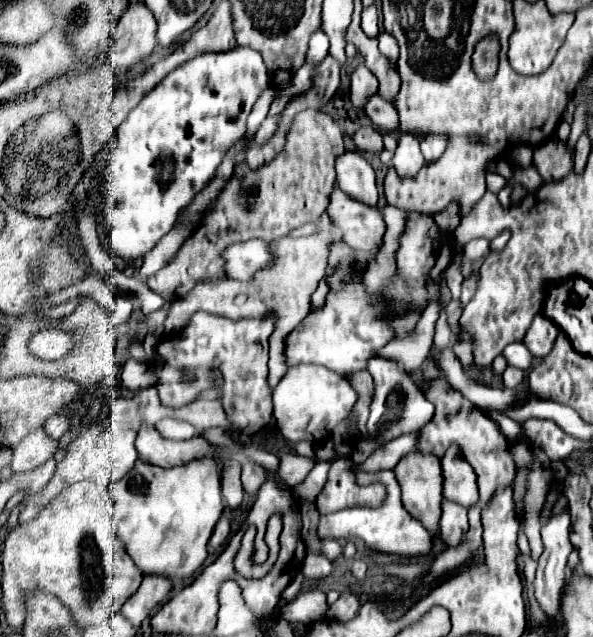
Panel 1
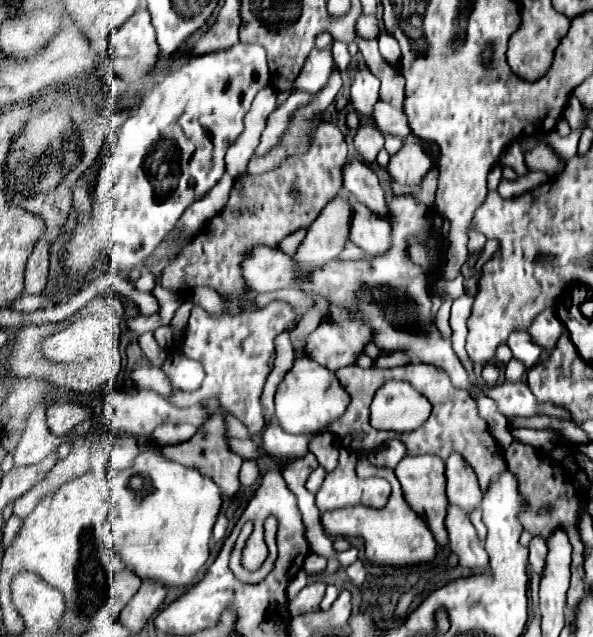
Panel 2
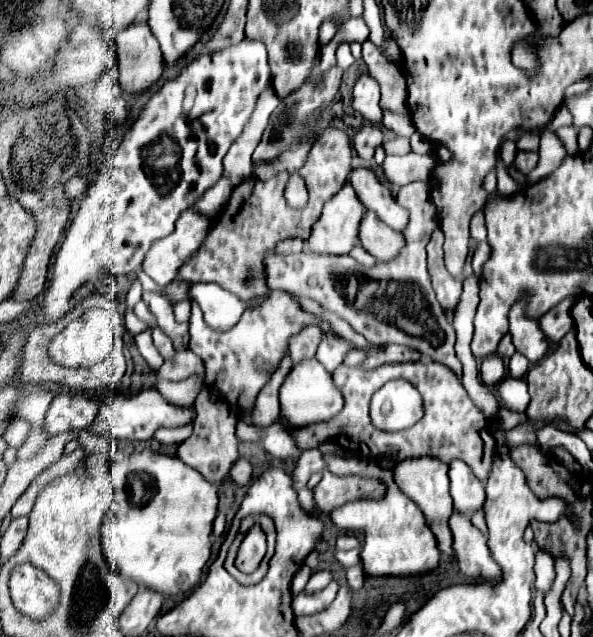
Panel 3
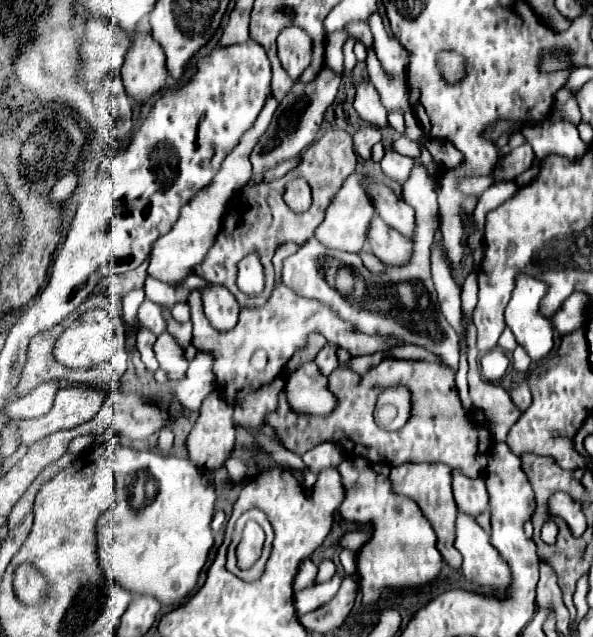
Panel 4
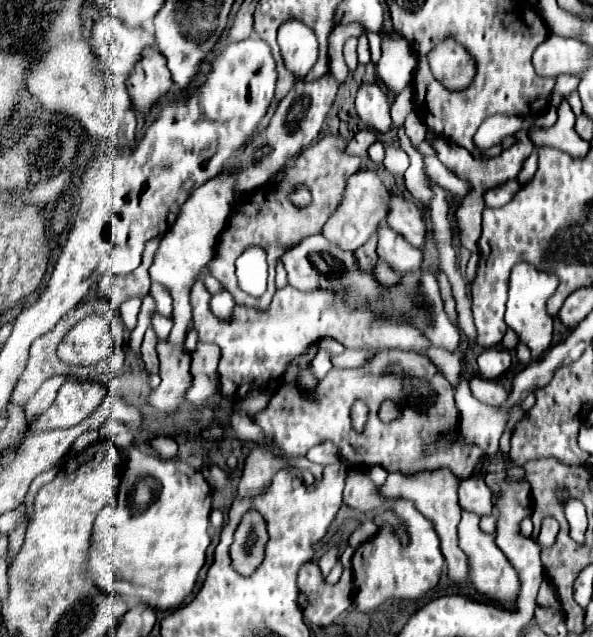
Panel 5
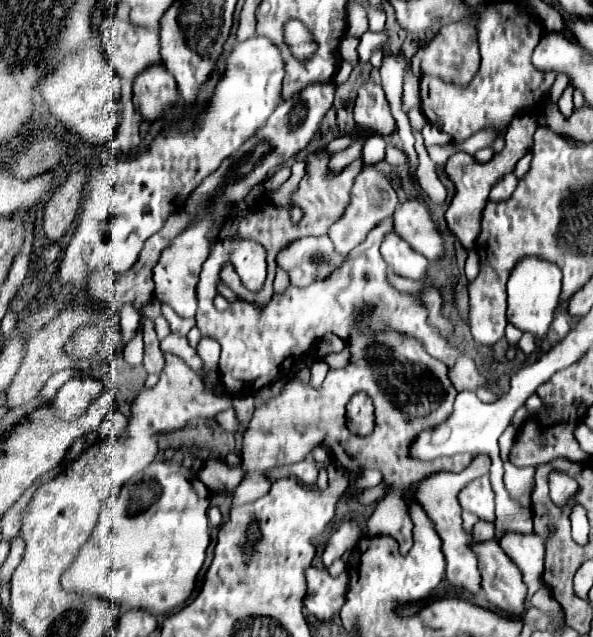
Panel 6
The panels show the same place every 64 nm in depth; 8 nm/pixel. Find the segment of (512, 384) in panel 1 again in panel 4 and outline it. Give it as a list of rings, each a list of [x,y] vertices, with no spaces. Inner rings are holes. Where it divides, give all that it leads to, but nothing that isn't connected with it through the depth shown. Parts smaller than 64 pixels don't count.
[[[518,346],[518,348],[514,350],[512,360],[514,360],[514,368],[520,370],[520,372],[528,372],[530,366],[532,366],[532,360],[530,360],[530,356],[526,354],[526,350],[524,350],[522,346]]]

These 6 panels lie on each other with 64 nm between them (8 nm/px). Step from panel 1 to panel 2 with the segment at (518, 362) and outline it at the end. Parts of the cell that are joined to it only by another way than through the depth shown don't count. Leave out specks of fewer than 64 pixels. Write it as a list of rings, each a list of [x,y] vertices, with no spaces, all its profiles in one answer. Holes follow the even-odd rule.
[[[514,330],[508,338],[508,346],[510,346],[514,358],[522,360],[528,368],[534,366],[540,360],[542,352],[544,352],[542,346],[532,342],[532,336],[530,336],[528,330]]]

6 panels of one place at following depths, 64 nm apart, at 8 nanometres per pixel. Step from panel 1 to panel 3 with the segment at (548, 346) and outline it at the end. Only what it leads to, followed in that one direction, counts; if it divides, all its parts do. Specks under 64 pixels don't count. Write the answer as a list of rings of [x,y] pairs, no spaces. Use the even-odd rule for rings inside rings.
[[[574,296],[562,300],[556,308],[552,308],[540,318],[540,326],[550,342],[558,342],[566,332],[574,328],[574,318],[570,316],[570,308],[574,306],[574,300],[576,300]]]

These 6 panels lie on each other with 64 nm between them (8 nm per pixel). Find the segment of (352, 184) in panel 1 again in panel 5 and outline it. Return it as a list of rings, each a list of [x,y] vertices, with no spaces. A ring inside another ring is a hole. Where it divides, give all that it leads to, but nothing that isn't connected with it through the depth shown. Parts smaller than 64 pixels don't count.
[[[392,196],[388,226],[402,238],[406,238],[414,248],[424,248],[430,234],[430,228],[424,222],[422,208],[412,200],[398,196]]]

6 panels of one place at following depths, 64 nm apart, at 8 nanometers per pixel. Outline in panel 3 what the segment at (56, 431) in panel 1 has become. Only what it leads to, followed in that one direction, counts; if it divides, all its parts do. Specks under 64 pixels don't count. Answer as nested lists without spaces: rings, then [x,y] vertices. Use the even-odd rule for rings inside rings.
[[[58,394],[44,418],[44,430],[54,436],[60,432],[80,430],[94,422],[100,404],[82,394]]]

